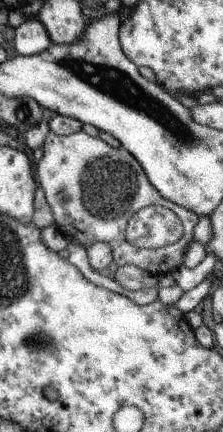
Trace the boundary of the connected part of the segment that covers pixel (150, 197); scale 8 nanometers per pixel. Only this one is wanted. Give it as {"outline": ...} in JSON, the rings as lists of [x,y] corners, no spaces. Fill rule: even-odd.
{"outline":[[[81,130],[62,137],[48,132],[41,146],[42,156],[35,162],[35,183],[44,191],[55,227],[67,241],[79,243],[84,248],[94,242],[104,242],[110,248],[111,260],[116,267],[133,265],[154,276],[171,273],[183,264],[199,218],[190,210],[162,199],[148,183],[138,162],[126,150],[111,148],[97,136],[86,135]],[[148,205],[168,208],[180,220],[182,235],[171,246],[134,248],[124,240],[130,216]]]}

